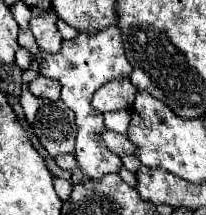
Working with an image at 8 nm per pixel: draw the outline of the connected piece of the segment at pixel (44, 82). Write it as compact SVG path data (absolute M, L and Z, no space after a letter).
M37 76L35 80L29 82L29 90L37 98L47 98L47 100L59 100L59 84L57 80L51 80L47 76Z

